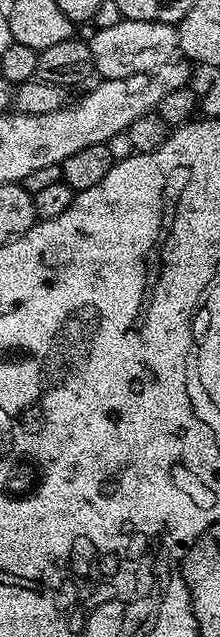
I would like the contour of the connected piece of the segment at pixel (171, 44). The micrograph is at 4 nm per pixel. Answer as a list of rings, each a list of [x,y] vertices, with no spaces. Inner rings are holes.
[[[124,19],[113,23],[113,27],[95,29],[92,34],[89,44],[95,73],[103,79],[125,79],[129,75],[153,71],[153,67],[176,60],[179,53],[179,30],[169,23]]]

